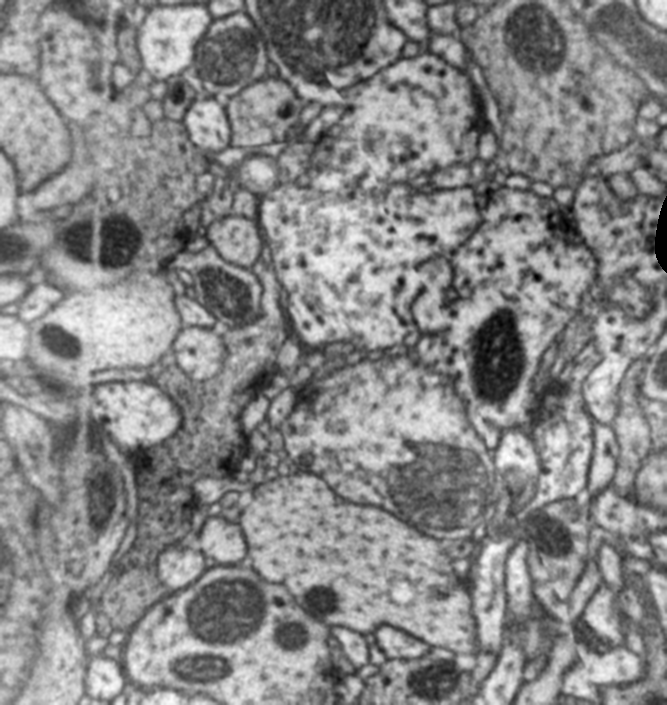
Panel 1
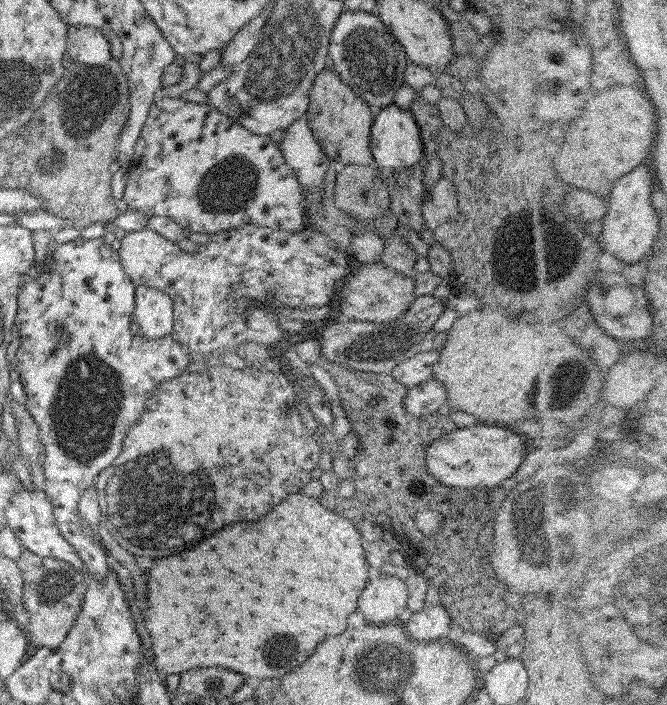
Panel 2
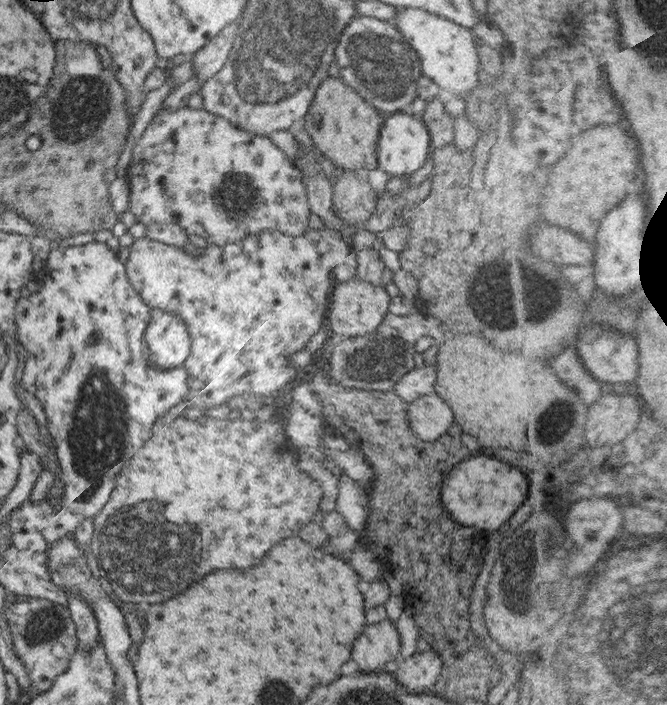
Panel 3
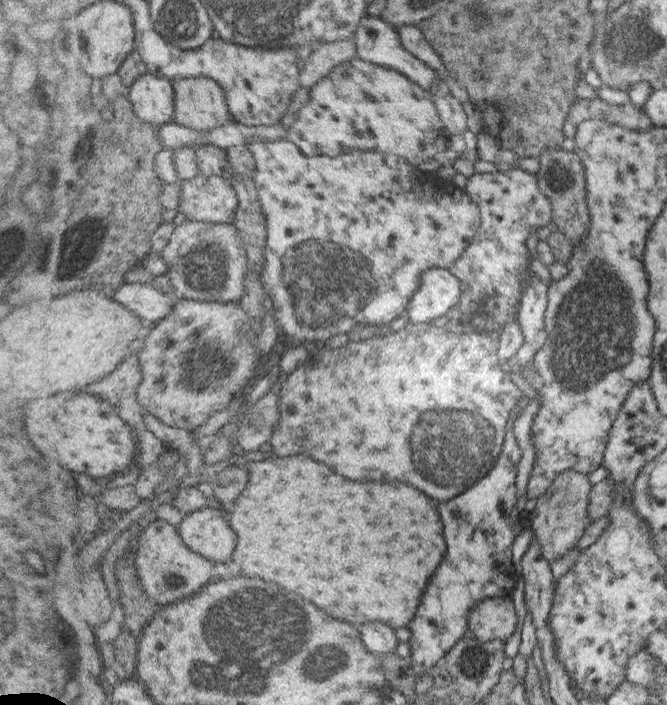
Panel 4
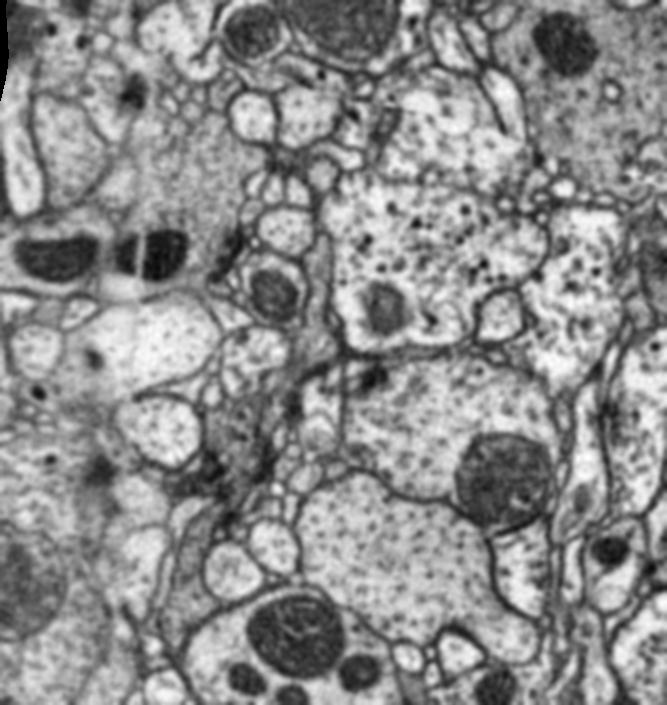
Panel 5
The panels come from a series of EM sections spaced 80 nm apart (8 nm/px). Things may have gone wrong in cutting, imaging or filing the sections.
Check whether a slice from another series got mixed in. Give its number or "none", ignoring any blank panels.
none

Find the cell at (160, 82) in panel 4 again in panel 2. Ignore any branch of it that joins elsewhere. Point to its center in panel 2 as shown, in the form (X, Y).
(392, 138)

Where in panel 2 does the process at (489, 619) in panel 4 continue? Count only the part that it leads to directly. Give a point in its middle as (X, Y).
(250, 601)

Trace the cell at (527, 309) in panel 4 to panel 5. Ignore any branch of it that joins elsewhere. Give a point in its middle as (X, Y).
(585, 500)

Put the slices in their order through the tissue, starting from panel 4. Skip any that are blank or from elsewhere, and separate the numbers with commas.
4, 5, 1, 3, 2

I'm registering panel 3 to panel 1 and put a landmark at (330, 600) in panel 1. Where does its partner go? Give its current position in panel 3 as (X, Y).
(269, 694)

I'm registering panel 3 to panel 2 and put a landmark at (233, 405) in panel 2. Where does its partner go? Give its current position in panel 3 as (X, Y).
(219, 452)

